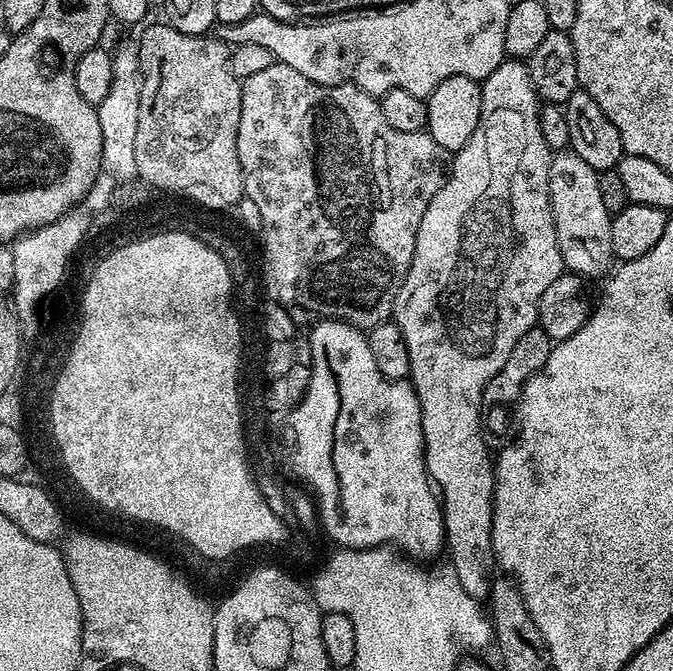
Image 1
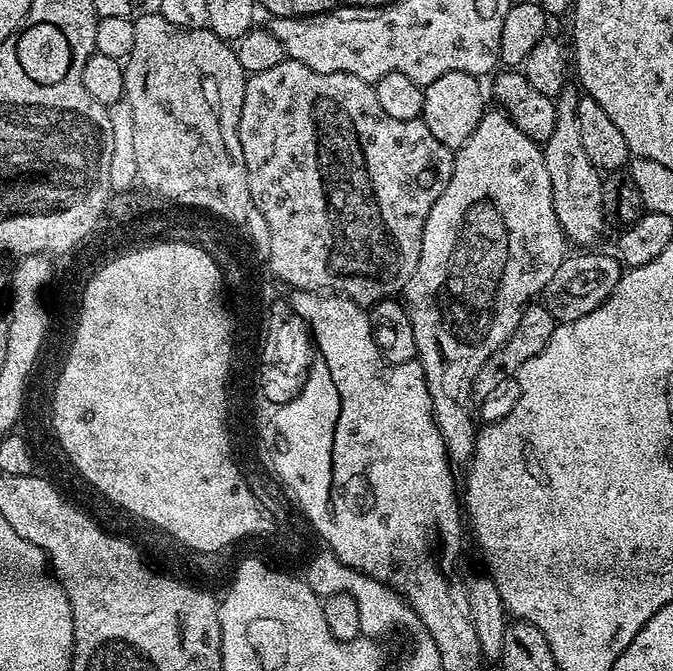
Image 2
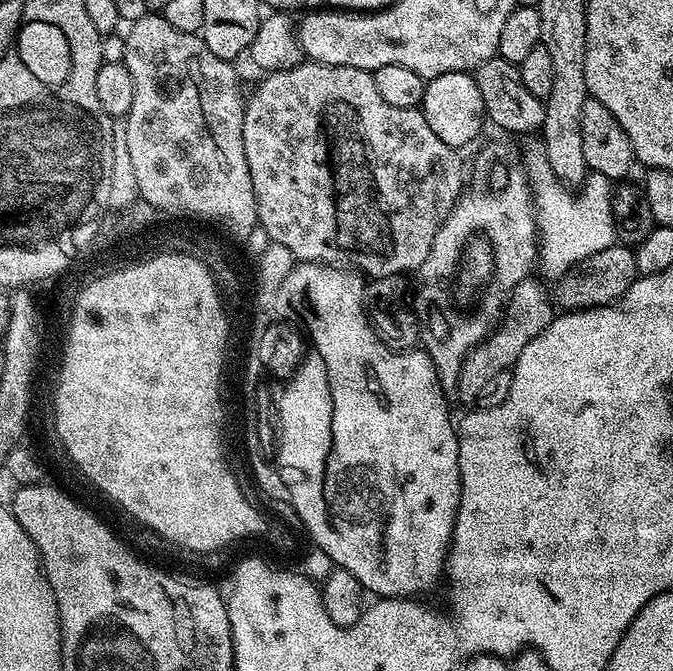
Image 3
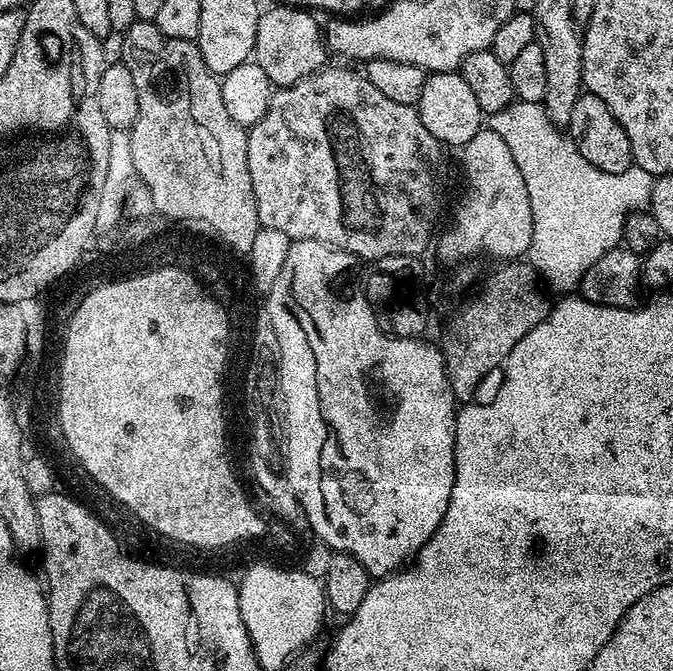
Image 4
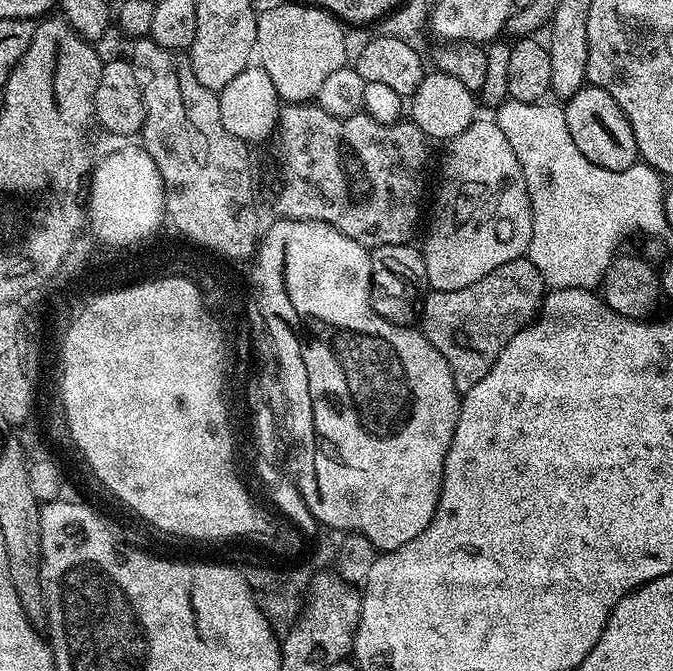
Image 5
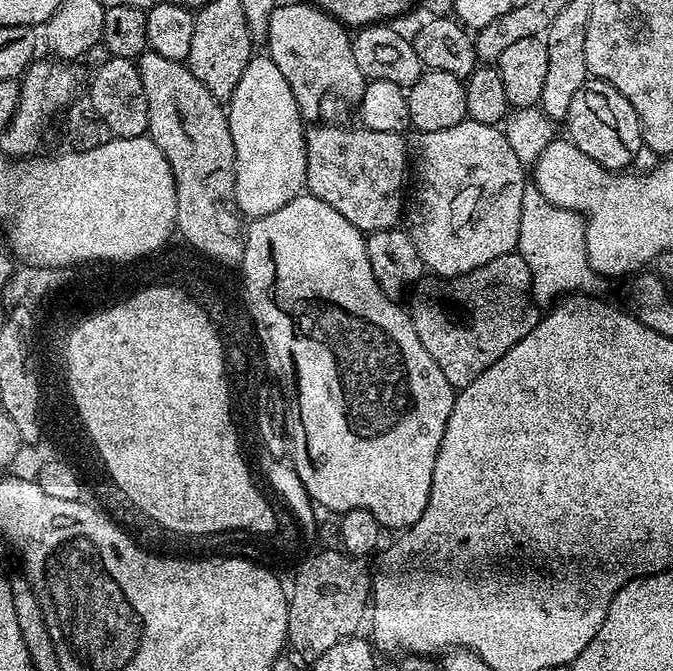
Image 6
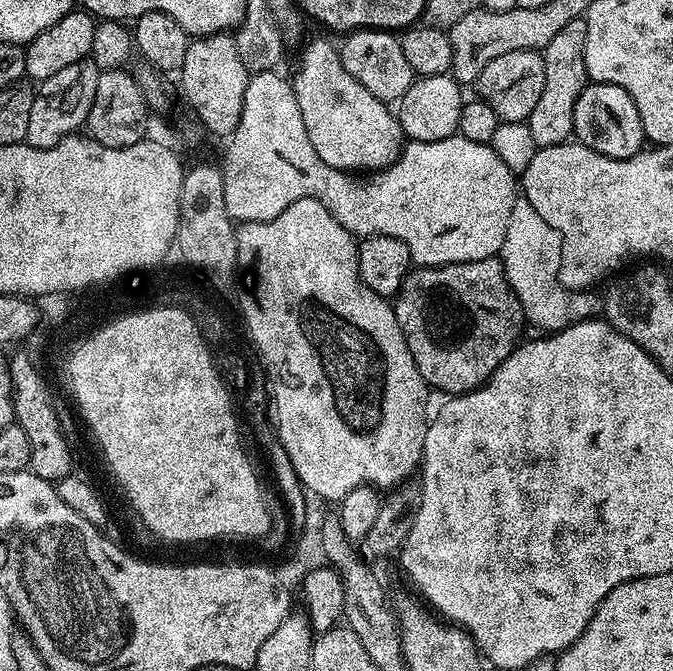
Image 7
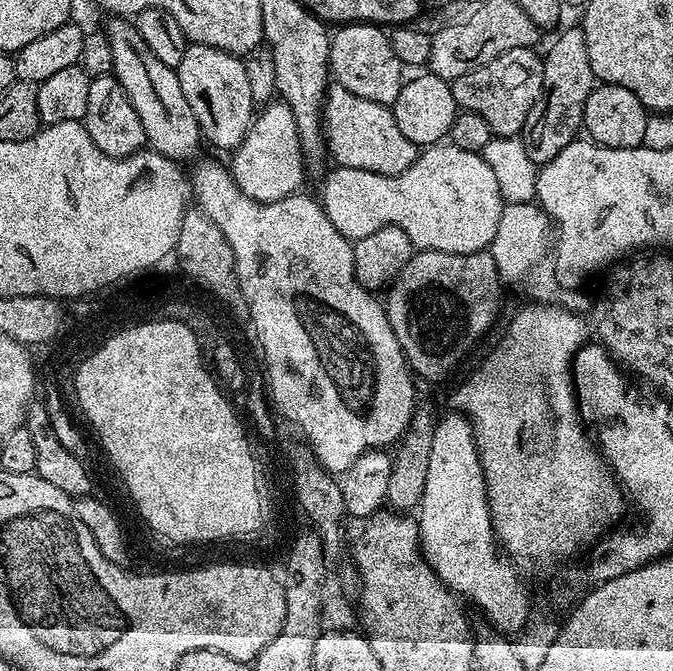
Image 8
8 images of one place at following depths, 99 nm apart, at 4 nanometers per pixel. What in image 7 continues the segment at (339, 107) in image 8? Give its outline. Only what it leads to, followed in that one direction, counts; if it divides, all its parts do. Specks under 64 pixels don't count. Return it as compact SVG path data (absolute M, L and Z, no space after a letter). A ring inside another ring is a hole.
M312 40L300 52L300 61L296 64L296 76L291 77L292 89L298 98L298 110L302 110L302 123L306 126L306 134L310 134L310 142L314 145L314 150L318 154L318 158L322 162L326 162L326 166L331 168L339 168L341 170L353 170L352 168L376 168L372 170L384 170L388 165L400 157L400 152L406 143L406 137L397 113L392 112L385 101L374 98L374 94L370 94L370 90L366 90L366 86L362 86L362 82L358 82L358 78L354 78L354 74L350 74L350 70L346 70L346 66L342 66L342 58L340 57L339 47L334 43L331 44L328 40Z

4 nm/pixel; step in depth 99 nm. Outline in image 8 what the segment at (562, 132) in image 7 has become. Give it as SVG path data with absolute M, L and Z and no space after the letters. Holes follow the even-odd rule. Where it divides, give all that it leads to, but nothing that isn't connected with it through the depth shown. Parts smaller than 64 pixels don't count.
M583 27L568 28L548 48L548 56L543 57L544 77L540 97L534 102L530 114L524 123L522 139L525 152L529 155L530 162L543 166L570 142L581 135L584 126L584 111L586 98L590 98L592 89L597 83L596 75L590 66L590 54L586 54L586 38Z

